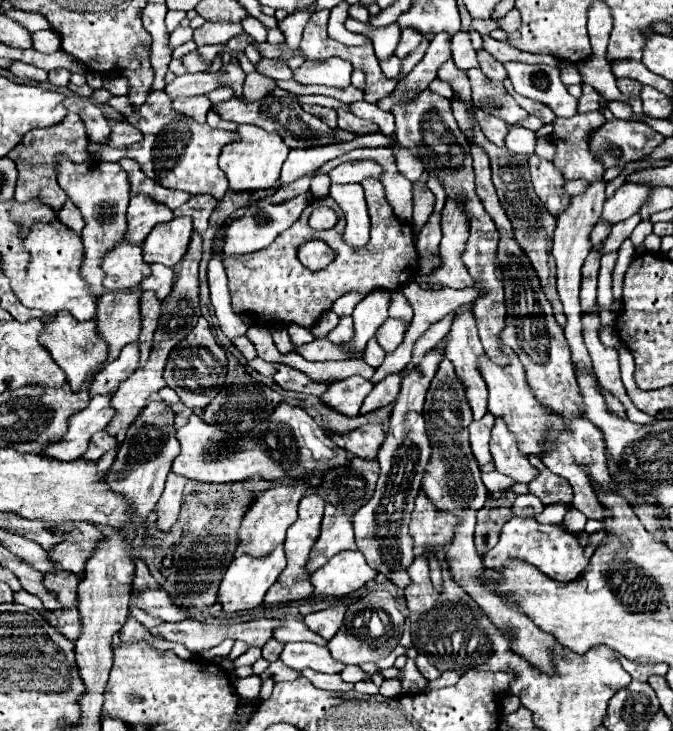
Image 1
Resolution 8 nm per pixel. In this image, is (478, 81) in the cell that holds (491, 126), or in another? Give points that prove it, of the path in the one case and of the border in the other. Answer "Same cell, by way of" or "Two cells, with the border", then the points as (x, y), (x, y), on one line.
Two cells, with the border (473, 107), (481, 108), (484, 112), (496, 116), (496, 118), (501, 118), (510, 126)

